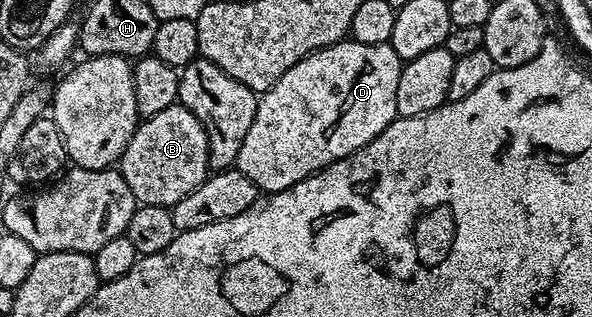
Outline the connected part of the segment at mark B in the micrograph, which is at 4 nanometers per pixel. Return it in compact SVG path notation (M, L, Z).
M179 101L162 109L162 113L147 116L121 153L118 170L126 185L130 185L137 204L172 208L186 193L194 193L210 174L208 142L202 121Z

